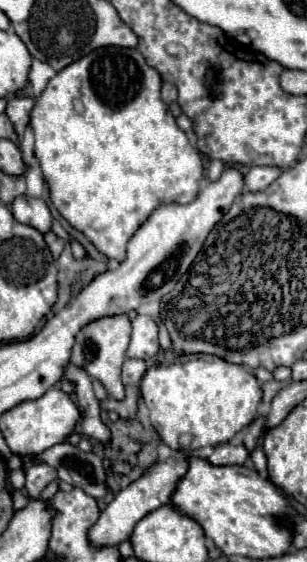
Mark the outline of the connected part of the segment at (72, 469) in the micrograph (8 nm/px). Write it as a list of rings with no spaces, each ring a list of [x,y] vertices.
[[[58,443],[40,455],[22,455],[22,461],[44,461],[58,471],[58,479],[80,487],[84,493],[100,499],[106,495],[106,471],[94,453],[84,453],[72,443]]]

